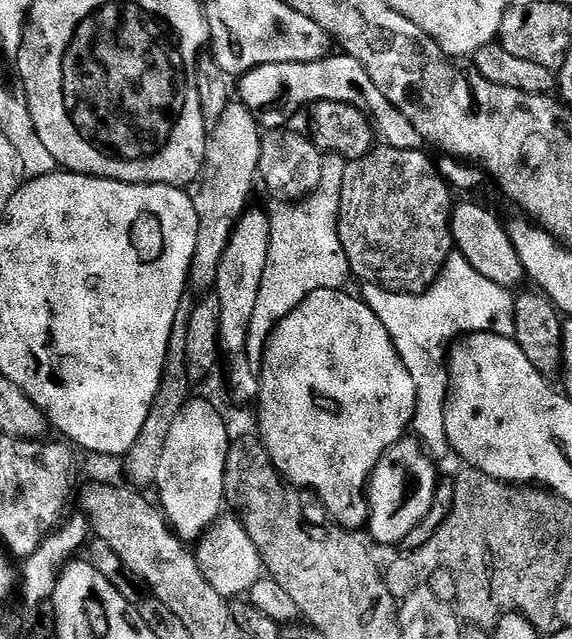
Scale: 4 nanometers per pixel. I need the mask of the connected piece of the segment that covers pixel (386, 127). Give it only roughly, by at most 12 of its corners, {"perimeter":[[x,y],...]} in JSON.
{"perimeter":[[344,53],[275,63],[240,76],[238,100],[262,130],[299,108],[341,102],[386,149],[419,132]]}

